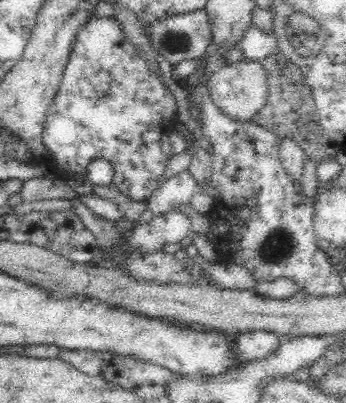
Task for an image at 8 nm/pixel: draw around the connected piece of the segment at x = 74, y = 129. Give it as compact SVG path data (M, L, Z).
M90 18L72 42L64 79L52 100L43 123L43 140L54 160L39 162L39 166L49 175L59 176L60 171L84 173L93 159L108 159L113 165L113 184L126 197L146 202L158 187L168 165L168 159L160 150L161 137L174 131L177 106L174 94L164 83L162 75L152 71L141 51L134 47L124 35L122 26L114 18Z

